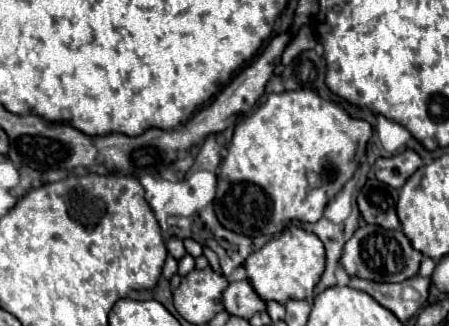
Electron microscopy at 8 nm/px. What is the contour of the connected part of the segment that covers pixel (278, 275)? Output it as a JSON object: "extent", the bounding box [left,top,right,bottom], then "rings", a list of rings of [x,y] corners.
{"extent":[244,227,324,305],"rings":[[[288,227],[278,237],[270,239],[262,249],[250,253],[244,267],[252,289],[262,301],[278,301],[284,305],[292,299],[308,299],[314,295],[314,287],[324,271],[324,245],[314,233]]]}

